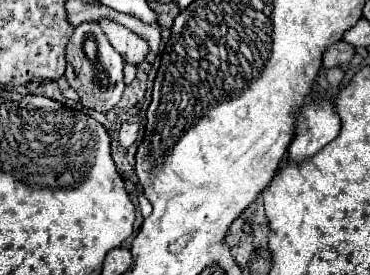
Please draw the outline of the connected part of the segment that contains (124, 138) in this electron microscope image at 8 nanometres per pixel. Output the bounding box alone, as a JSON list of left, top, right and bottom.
[119,123,139,148]

